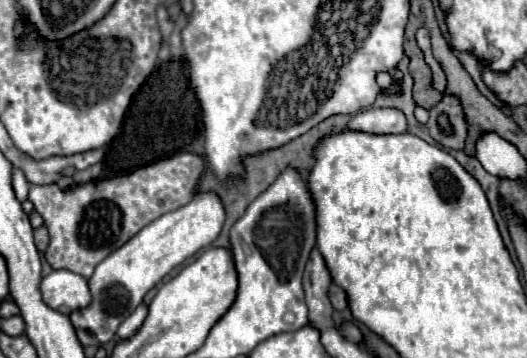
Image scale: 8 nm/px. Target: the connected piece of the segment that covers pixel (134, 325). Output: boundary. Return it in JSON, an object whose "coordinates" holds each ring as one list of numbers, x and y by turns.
{"coordinates":[[140,304,122,324,120,324,120,328,118,328,118,336,120,338,128,338,128,336,132,336,138,328,140,328,140,324,142,324,142,320,146,318,146,304]]}

